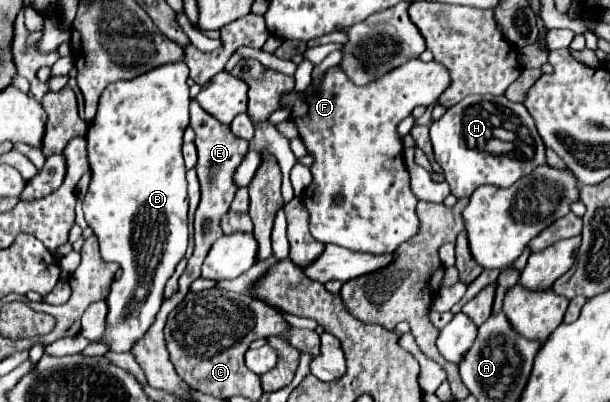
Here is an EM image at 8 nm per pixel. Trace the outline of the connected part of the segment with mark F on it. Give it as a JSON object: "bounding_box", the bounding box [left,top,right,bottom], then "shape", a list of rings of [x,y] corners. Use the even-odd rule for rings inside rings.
{"bounding_box":[281,59,449,255],"shape":[[[411,59],[405,65],[395,67],[395,71],[391,69],[391,73],[379,77],[379,81],[371,81],[367,87],[357,87],[347,75],[343,75],[343,69],[335,65],[321,75],[317,85],[311,83],[303,93],[295,89],[291,93],[283,93],[281,109],[291,113],[291,121],[297,125],[307,153],[313,157],[313,181],[303,191],[303,203],[309,211],[311,235],[317,241],[379,255],[393,253],[419,231],[419,219],[415,215],[417,199],[409,189],[409,173],[403,161],[403,139],[397,133],[397,125],[401,119],[409,117],[417,105],[435,103],[449,83],[449,71],[443,65]],[[337,195],[341,195],[339,203],[335,201]]]}

